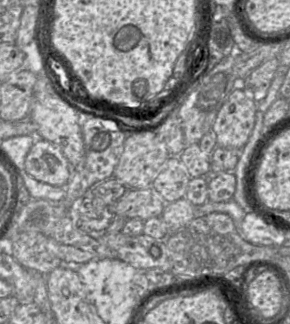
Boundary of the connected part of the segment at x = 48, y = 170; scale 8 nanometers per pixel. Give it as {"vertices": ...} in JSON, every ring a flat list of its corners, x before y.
{"vertices":[[37,138,26,155,24,170,38,181,65,186,73,169,61,148,42,138]]}

